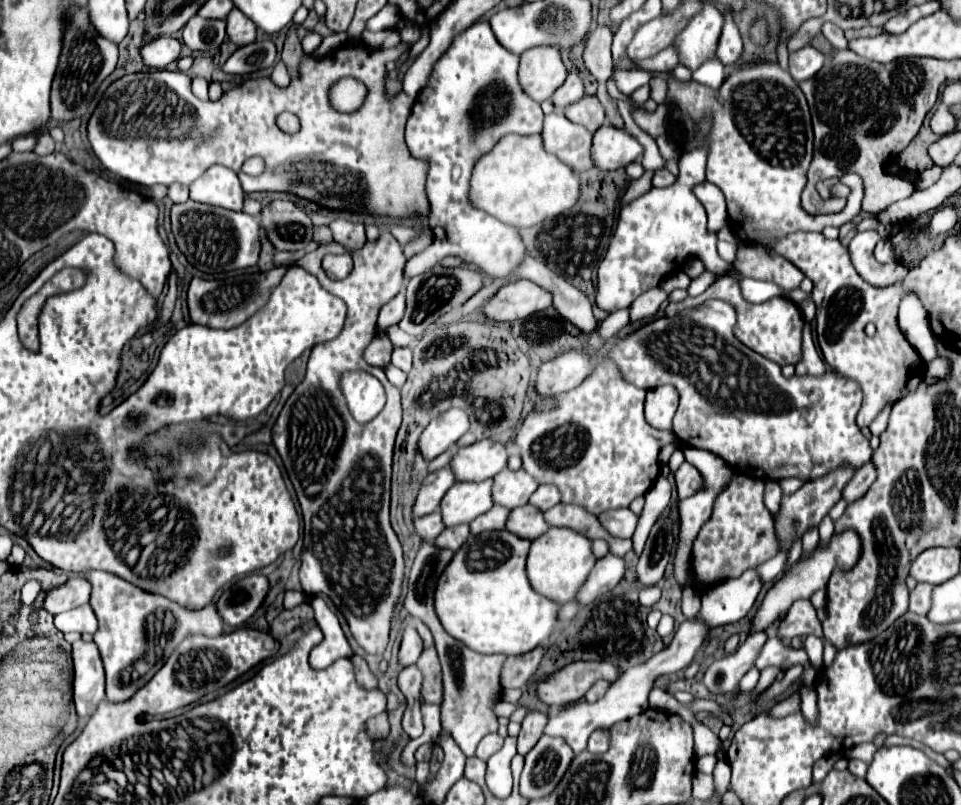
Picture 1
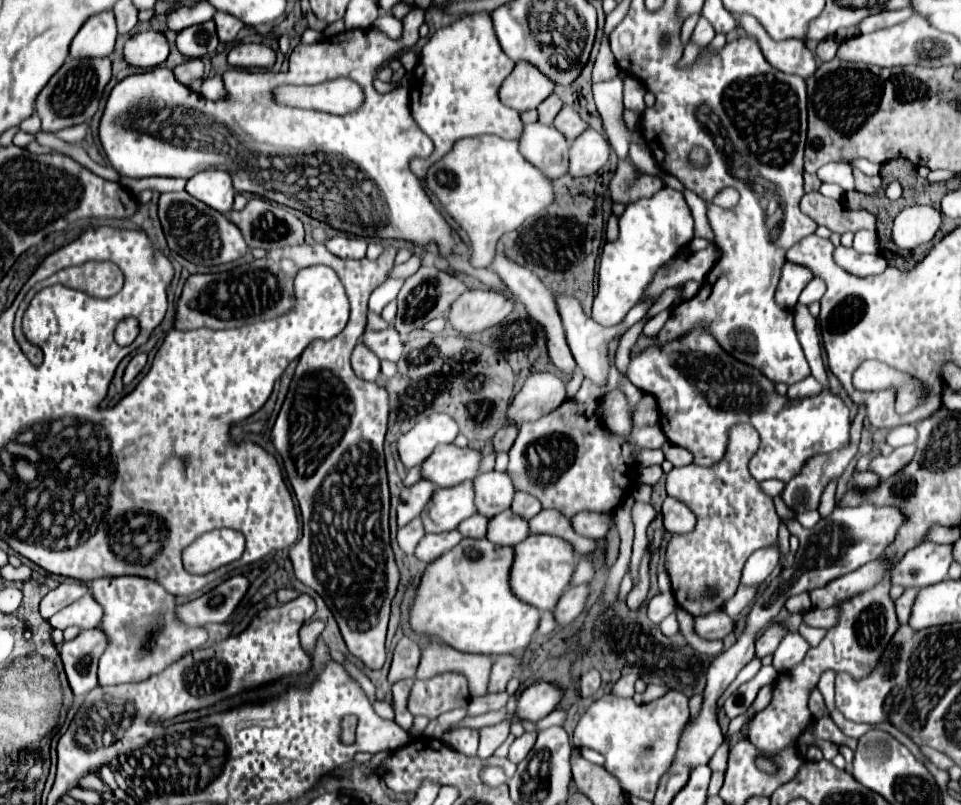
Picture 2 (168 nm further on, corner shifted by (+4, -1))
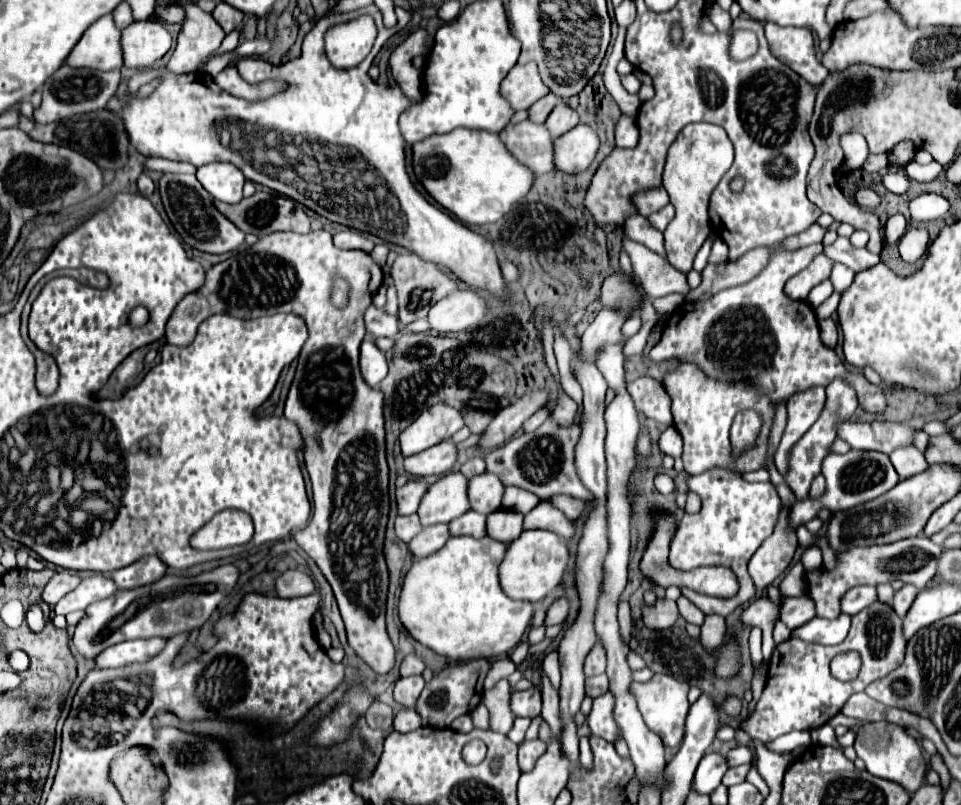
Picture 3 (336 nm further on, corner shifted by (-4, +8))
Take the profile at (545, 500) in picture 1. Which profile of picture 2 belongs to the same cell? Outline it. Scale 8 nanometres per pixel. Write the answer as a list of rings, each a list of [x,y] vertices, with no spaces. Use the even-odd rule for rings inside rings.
[[[516,493],[514,495],[514,501],[512,501],[512,511],[518,513],[520,517],[526,517],[526,519],[532,519],[538,511],[542,511],[542,503],[530,495],[530,493]]]

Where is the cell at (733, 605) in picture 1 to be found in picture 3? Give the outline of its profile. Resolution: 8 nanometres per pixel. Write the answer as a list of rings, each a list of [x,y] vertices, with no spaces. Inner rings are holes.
[[[850,450],[848,454],[828,454],[822,462],[822,474],[826,478],[824,494],[820,498],[806,498],[804,502],[796,502],[788,514],[790,526],[798,528],[802,522],[810,522],[822,508],[838,512],[842,508],[854,508],[858,504],[864,504],[866,500],[874,500],[894,488],[900,480],[886,454],[866,450]]]

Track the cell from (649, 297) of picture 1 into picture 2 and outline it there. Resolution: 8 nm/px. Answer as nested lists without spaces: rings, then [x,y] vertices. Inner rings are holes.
[[[618,337],[608,343],[610,373],[606,377],[606,385],[594,385],[594,381],[584,379],[582,387],[572,399],[566,399],[546,417],[520,425],[518,439],[508,453],[508,475],[518,491],[538,497],[544,509],[558,509],[560,513],[566,513],[566,517],[574,517],[574,513],[580,511],[614,511],[636,485],[638,453],[642,449],[660,449],[668,441],[660,425],[638,427],[632,423],[628,437],[618,433],[606,435],[606,427],[602,425],[598,413],[602,397],[614,389],[622,391],[630,405],[630,417],[634,417],[636,405],[642,399],[642,391],[634,387],[616,367],[614,357],[618,343]]]

